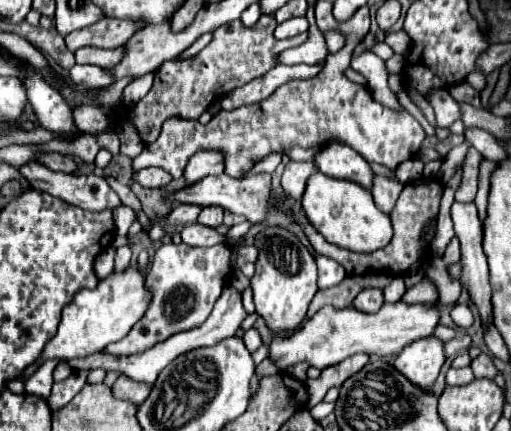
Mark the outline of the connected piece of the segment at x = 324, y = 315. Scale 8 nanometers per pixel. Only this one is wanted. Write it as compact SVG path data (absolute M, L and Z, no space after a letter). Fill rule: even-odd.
M404 300L394 304L384 304L378 312L366 314L350 308L320 308L306 324L302 324L290 336L276 336L270 344L270 356L276 366L286 370L298 362L310 362L316 368L326 368L336 362L342 362L358 352L376 354L376 356L396 356L410 342L432 336L434 328L440 322L440 312L436 304L406 304Z

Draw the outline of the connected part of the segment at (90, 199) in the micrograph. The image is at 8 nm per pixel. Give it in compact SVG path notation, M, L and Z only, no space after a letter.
M30 162L30 164L24 164L20 168L20 174L30 182L32 188L36 190L42 190L42 192L48 192L56 198L62 198L74 206L80 206L82 210L90 210L90 212L98 212L98 210L114 210L118 208L122 202L118 198L118 194L108 186L108 182L100 176L84 176L84 174L62 174L62 172L54 172L50 168L46 168L44 164L40 162Z

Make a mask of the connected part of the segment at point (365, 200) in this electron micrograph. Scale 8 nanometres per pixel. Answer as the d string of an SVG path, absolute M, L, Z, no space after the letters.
M316 172L310 176L310 182L306 182L306 190L302 194L302 208L312 222L312 226L332 244L348 248L352 252L374 252L384 248L394 232L390 224L390 216L374 206L372 194L350 180L336 180L330 176L324 176L322 172Z

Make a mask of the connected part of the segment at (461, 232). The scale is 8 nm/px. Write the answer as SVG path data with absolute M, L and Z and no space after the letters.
M454 202L452 204L452 222L454 222L454 230L456 236L460 238L461 258L460 263L464 266L464 278L462 278L462 286L468 290L472 302L476 304L482 322L486 322L486 318L492 316L492 292L490 292L489 268L486 255L483 251L483 232L478 220L478 210L476 204L460 204Z

